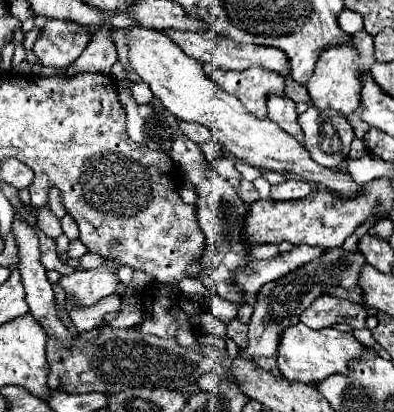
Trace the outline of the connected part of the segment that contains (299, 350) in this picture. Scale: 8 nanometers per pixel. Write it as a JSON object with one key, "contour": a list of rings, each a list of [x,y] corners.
{"contour":[[[304,323],[294,325],[292,329],[284,331],[284,337],[280,341],[280,353],[278,353],[278,369],[288,381],[300,381],[306,385],[316,385],[324,381],[328,375],[334,373],[348,373],[348,363],[362,355],[366,347],[350,333],[342,333],[334,327],[314,331],[306,327]]]}

